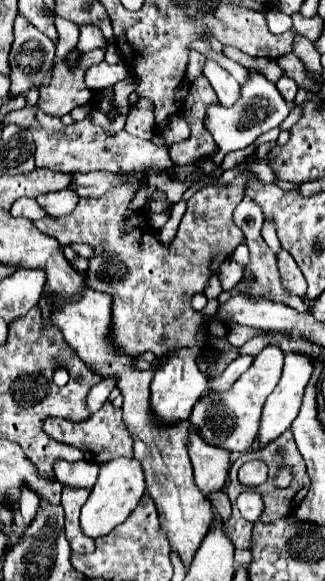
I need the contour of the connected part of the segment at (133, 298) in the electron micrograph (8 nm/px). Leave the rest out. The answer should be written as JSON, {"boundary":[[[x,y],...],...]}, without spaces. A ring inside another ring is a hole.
{"boundary":[[[243,170],[223,188],[205,186],[195,192],[187,202],[187,212],[179,224],[177,236],[169,244],[157,238],[157,232],[143,212],[129,210],[137,184],[115,186],[101,198],[79,198],[71,214],[59,218],[45,216],[35,220],[35,226],[43,234],[53,236],[59,244],[83,242],[93,246],[95,256],[89,258],[85,286],[113,298],[111,334],[115,346],[133,356],[153,352],[161,358],[181,346],[195,346],[197,324],[205,322],[209,348],[213,352],[223,352],[223,360],[211,368],[211,376],[215,376],[237,358],[235,348],[225,342],[225,324],[215,320],[215,315],[203,318],[195,312],[191,308],[191,298],[204,291],[207,280],[219,270],[221,262],[243,242],[243,232],[233,222],[233,210],[243,200],[249,180],[255,180],[255,174]]]}

